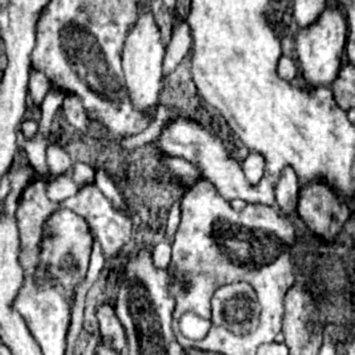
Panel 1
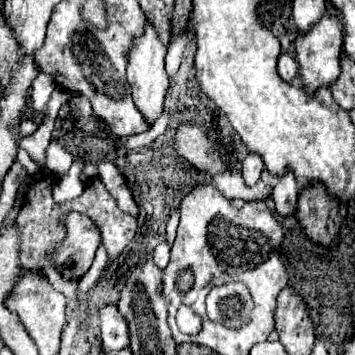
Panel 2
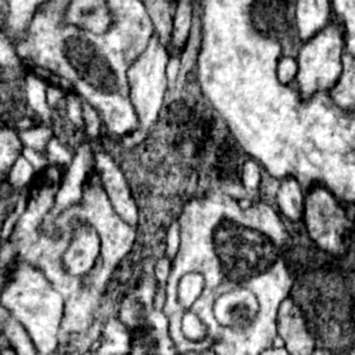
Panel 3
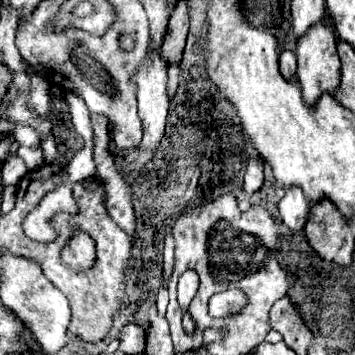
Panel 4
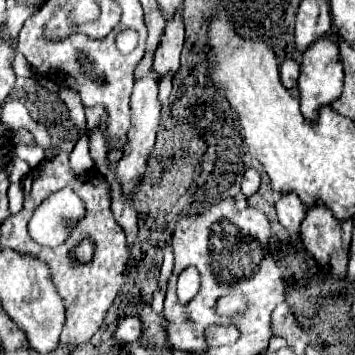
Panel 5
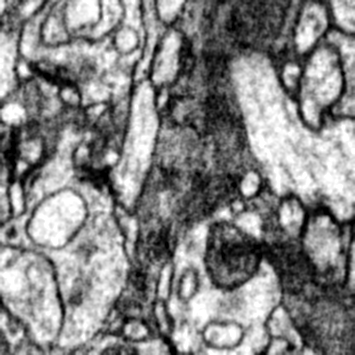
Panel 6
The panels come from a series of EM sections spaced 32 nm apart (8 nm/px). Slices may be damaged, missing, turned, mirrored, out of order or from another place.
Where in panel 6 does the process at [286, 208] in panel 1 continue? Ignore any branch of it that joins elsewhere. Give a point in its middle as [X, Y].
[292, 216]

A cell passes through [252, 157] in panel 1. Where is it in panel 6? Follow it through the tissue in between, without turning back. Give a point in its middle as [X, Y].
[250, 185]

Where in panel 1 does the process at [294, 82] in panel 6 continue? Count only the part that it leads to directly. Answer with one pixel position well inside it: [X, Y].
[287, 70]

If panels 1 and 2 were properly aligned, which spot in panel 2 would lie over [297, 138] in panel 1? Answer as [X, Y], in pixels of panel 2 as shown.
[297, 135]

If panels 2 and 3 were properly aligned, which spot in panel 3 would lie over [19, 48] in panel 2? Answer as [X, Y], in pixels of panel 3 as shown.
[4, 49]

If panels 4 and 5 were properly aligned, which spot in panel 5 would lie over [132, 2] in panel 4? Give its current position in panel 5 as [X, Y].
[132, 4]

